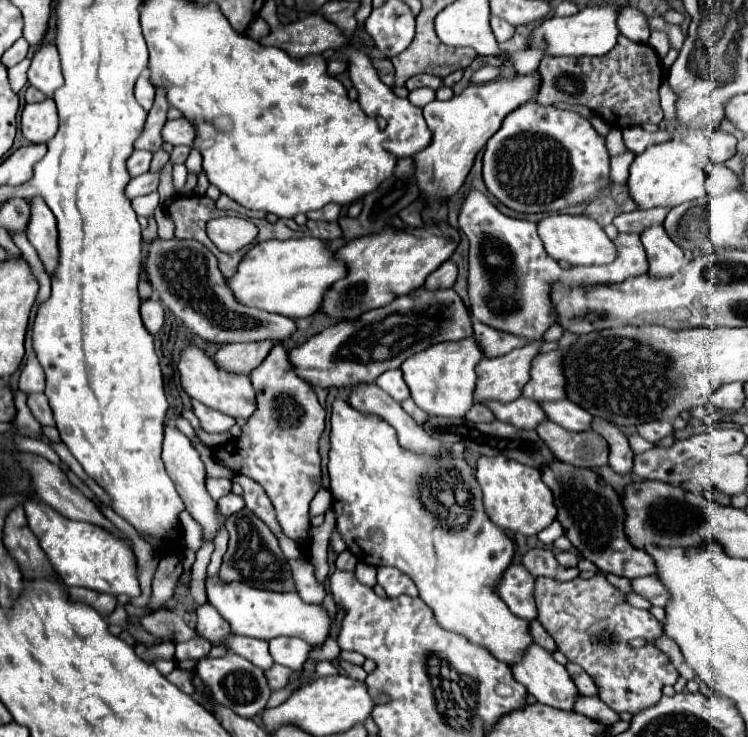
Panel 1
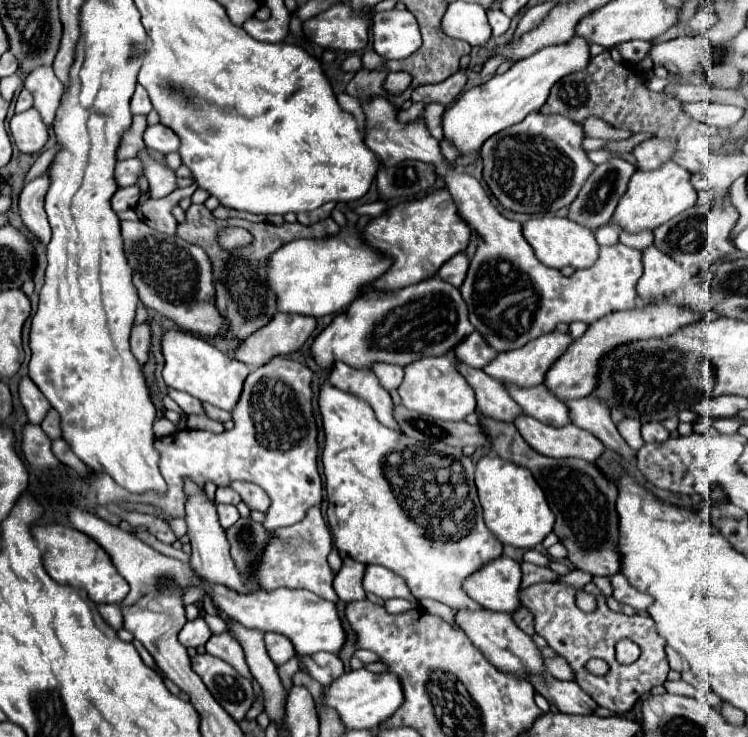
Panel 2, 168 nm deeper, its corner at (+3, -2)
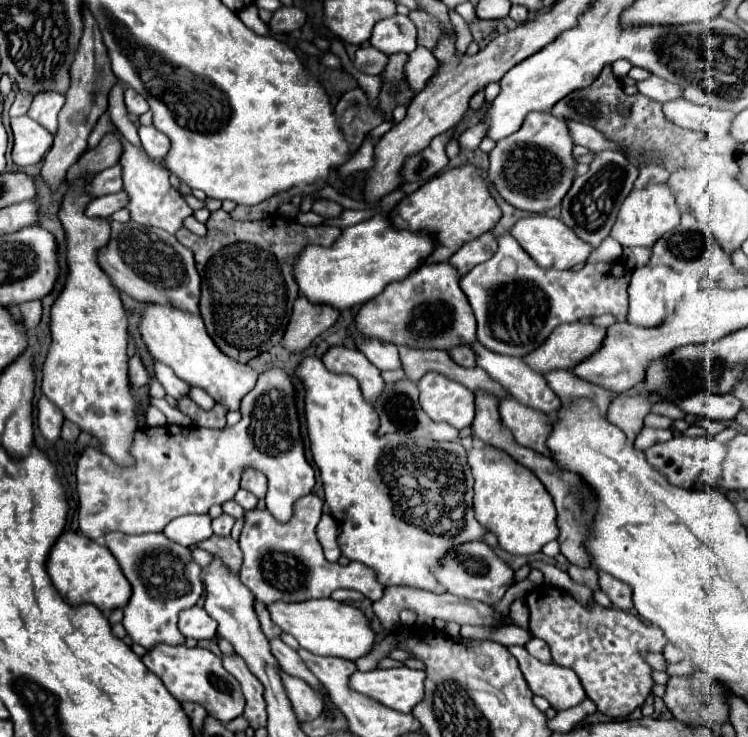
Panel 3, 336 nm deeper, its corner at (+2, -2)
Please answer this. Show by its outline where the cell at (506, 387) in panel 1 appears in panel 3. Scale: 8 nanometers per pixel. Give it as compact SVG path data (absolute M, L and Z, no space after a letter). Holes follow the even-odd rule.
M592 322L560 324L548 336L548 340L524 360L528 360L530 366L540 374L552 368L572 368L600 350L604 338L606 328Z

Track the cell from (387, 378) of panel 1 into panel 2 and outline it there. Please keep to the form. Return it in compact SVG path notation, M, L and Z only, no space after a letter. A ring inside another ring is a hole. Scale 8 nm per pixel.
M375 364L373 372L375 372L375 376L379 378L379 384L383 384L383 388L385 388L387 392L395 390L395 388L401 384L401 380L403 380L403 368L399 368L399 366Z

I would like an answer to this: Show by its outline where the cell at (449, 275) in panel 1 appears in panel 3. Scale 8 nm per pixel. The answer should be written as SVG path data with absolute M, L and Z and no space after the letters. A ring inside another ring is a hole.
M486 232L486 234L478 236L476 240L466 242L466 244L450 258L450 264L454 264L454 266L458 268L458 272L464 276L464 274L468 274L474 266L490 260L496 250L498 250L498 238L496 238L492 232Z

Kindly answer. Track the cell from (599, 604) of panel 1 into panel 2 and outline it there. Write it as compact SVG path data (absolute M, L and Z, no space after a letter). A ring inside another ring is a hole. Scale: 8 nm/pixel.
M541 582L529 586L521 592L521 606L525 606L535 618L535 630L543 636L549 646L563 656L571 668L575 668L575 682L603 708L609 708L613 714L625 714L633 708L633 704L643 696L649 694L653 686L661 686L667 680L669 664L665 656L665 640L659 636L655 622L649 616L625 616L617 614L607 608L607 598L601 590L591 582L583 586L583 592L593 592L597 596L597 610L591 614L581 612L575 606L577 588L565 582ZM621 638L631 638L641 646L641 656L625 666L615 660L615 644ZM591 658L601 658L609 664L609 672L605 676L593 676L585 670L585 662Z

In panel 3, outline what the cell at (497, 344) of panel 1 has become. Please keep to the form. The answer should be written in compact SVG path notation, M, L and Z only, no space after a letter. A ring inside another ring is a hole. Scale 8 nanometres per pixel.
M456 346L456 348L448 350L448 354L456 364L460 364L464 368L474 368L476 366L476 358L474 358L474 352L472 352L470 346Z

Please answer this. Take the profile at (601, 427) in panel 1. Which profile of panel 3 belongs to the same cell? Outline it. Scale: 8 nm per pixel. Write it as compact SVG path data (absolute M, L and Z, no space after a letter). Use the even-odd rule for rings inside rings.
M558 368L558 370L550 370L544 374L548 386L558 394L558 398L568 404L572 398L580 398L586 396L592 402L596 402L596 406L600 408L600 414L606 414L606 408L612 400L612 392L604 390L592 382L586 382L582 378L578 378L572 370L568 368Z

